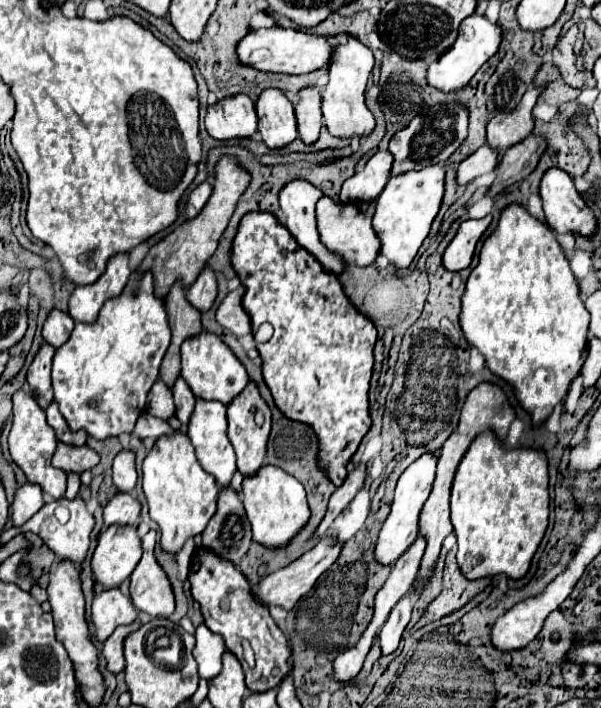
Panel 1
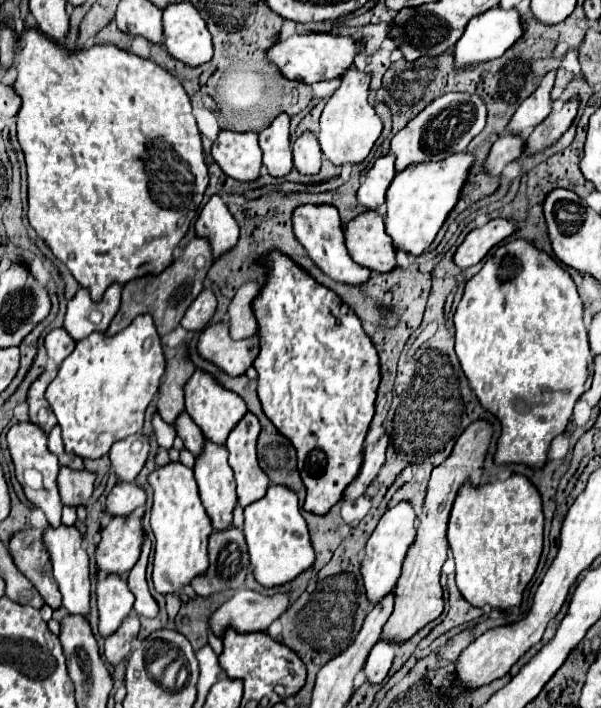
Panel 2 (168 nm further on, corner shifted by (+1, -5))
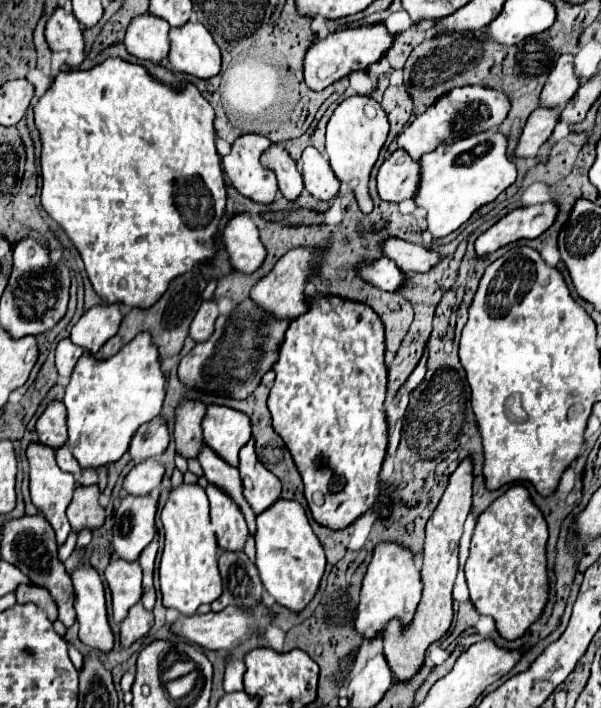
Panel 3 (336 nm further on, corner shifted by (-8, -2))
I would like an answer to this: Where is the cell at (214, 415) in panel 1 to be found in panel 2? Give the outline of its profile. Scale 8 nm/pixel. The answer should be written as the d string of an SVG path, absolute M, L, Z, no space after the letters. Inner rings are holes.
M204 440L202 452L196 456L196 464L194 464L194 476L198 482L198 490L200 490L200 498L204 502L204 508L212 520L214 530L224 530L232 524L232 510L236 506L236 484L232 478L232 468L228 466L228 450L226 446L220 446L212 440Z

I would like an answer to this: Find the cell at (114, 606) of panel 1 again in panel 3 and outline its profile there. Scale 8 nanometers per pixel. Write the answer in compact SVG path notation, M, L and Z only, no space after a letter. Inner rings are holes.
M113 559L105 569L105 579L113 595L113 617L121 623L141 599L141 567L137 561Z

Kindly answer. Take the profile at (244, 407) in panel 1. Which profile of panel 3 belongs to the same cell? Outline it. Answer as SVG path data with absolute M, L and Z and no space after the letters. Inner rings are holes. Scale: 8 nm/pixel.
M253 439L239 453L239 473L243 481L245 499L257 515L269 509L279 499L281 481L257 461Z

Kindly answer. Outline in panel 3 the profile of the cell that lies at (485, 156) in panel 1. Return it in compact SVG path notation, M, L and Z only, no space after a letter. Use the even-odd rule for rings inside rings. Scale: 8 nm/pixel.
M547 107L535 109L527 119L525 131L515 149L515 157L535 157L541 145L551 137L557 123L559 123L559 109L547 109Z

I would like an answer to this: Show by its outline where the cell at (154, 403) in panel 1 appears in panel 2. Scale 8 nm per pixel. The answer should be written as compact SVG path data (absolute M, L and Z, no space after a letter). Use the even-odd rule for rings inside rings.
M154 412L154 416L152 416L152 426L154 426L154 434L156 434L158 444L160 444L162 448L166 448L166 450L172 448L172 442L174 442L174 438L176 438L174 426L168 424L168 422L164 422L158 412Z

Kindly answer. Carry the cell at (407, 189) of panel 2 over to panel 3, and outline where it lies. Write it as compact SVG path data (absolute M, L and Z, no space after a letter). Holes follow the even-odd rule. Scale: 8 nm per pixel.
M495 129L465 137L465 139L457 139L453 143L441 143L437 145L435 151L425 153L421 157L421 163L423 163L421 165L421 187L415 195L415 203L417 207L427 211L427 233L433 239L445 237L453 233L455 229L459 229L479 207L495 201L499 193L503 193L517 179L515 163L507 153L507 137ZM477 147L483 147L483 155L477 155Z

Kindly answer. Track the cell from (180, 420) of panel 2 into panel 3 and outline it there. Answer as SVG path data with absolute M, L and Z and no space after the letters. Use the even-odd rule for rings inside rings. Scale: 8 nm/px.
M203 445L203 451L199 455L199 463L201 463L203 471L205 471L205 479L211 485L219 487L223 493L227 493L237 503L237 507L245 515L245 521L247 521L247 527L249 527L249 535L255 535L255 531L257 531L255 515L253 515L253 509L249 507L249 503L243 497L243 487L241 487L239 471L235 467L229 467L213 451L209 451L207 445Z

